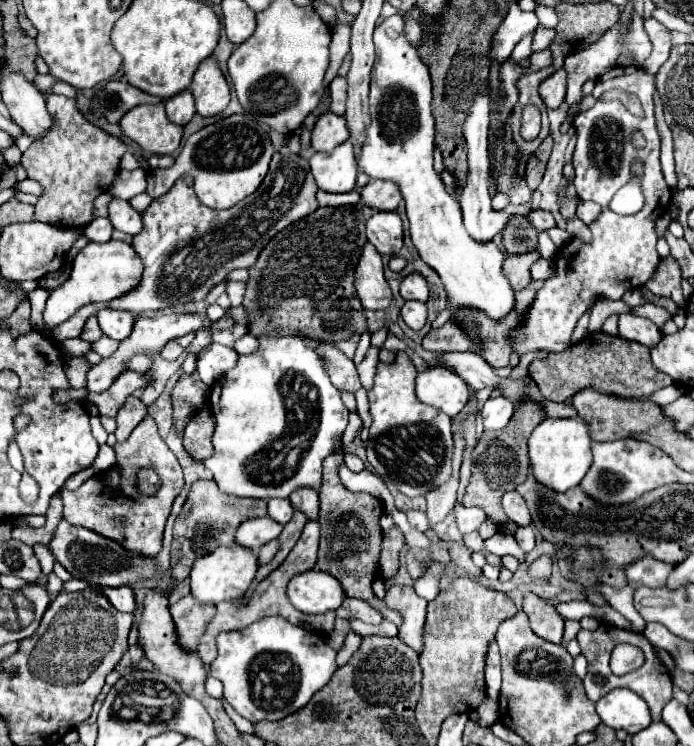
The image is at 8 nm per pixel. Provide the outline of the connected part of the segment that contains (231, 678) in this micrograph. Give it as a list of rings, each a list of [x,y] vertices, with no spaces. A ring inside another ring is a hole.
[[[280,616],[262,618],[238,632],[222,632],[218,636],[218,658],[210,664],[210,674],[224,684],[224,698],[234,710],[250,722],[282,720],[298,708],[306,706],[314,692],[318,692],[336,670],[336,652],[328,646],[326,636],[312,630],[302,630]]]

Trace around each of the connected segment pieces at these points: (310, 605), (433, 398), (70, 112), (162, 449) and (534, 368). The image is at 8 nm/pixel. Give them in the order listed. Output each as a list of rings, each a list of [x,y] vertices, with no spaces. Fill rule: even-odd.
[[[322,570],[296,574],[288,582],[286,594],[290,604],[304,614],[324,614],[326,610],[336,610],[344,600],[340,582]]]
[[[428,366],[416,376],[416,396],[454,418],[468,402],[468,384],[448,368]]]
[[[46,94],[46,104],[52,116],[52,128],[48,128],[48,132],[22,154],[22,168],[26,170],[28,178],[42,186],[34,220],[60,228],[86,226],[92,220],[92,202],[98,194],[106,192],[116,178],[126,146],[118,138],[106,134],[102,128],[90,124],[78,112],[72,98]]]
[[[150,414],[138,424],[138,428],[130,434],[130,438],[126,442],[118,442],[114,450],[116,450],[116,464],[112,468],[88,478],[78,490],[60,492],[64,500],[64,520],[68,520],[74,526],[84,526],[102,536],[108,536],[120,542],[130,552],[154,556],[162,550],[162,534],[174,498],[184,488],[182,468],[172,450],[160,438],[156,422]],[[142,468],[150,468],[160,476],[160,486],[152,496],[144,494],[138,486],[136,474]]]
[[[590,334],[578,344],[566,348],[564,352],[548,354],[542,360],[534,360],[528,366],[528,376],[538,384],[542,396],[554,402],[566,402],[578,390],[584,390],[588,386],[624,398],[648,398],[656,390],[674,384],[674,380],[668,374],[658,372],[650,364],[648,348],[644,348],[638,342],[628,342],[620,336],[604,338],[604,334]]]

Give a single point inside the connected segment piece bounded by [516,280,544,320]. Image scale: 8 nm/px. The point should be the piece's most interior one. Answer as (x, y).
(524, 297)

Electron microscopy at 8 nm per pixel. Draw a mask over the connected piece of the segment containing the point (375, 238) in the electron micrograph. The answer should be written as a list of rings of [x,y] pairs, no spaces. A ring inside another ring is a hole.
[[[376,212],[366,222],[368,242],[384,256],[396,256],[402,248],[402,220],[396,212]]]

